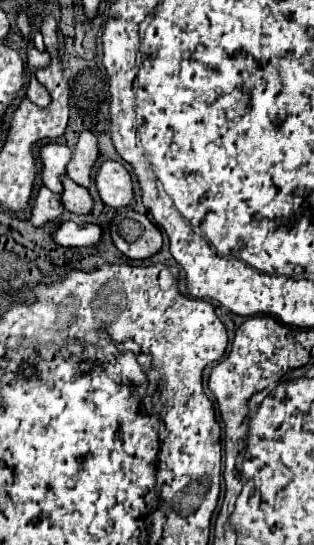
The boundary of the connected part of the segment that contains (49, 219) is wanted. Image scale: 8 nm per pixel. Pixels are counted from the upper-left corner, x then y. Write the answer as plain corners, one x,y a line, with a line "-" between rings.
40,186
38,194
34,198
32,210
30,210
30,222
34,226
44,226
44,224
52,224
56,222
56,218
64,212
64,206
60,204
60,200
56,198
54,192
50,192
48,188

